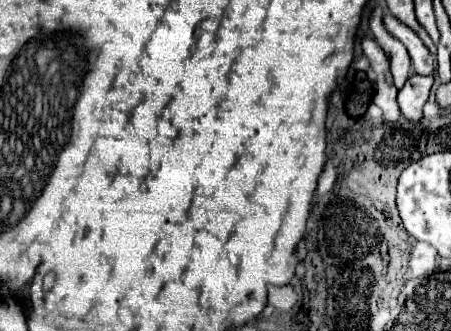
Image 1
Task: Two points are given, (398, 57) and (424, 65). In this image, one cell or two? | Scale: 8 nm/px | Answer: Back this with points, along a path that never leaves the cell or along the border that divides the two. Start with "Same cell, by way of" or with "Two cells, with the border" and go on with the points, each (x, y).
Two cells, with the border (411, 59), (412, 71)

